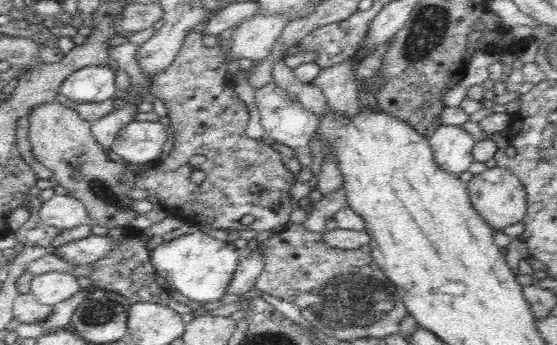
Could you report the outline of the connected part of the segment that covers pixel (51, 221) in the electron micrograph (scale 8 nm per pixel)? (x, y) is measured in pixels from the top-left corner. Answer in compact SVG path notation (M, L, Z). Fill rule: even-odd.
M54 195L41 204L38 214L45 224L58 230L73 229L75 226L90 223L83 202L71 195Z

